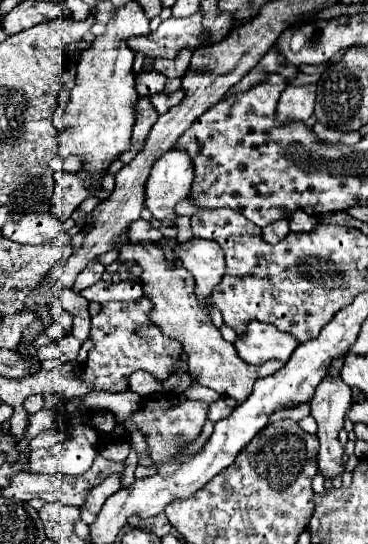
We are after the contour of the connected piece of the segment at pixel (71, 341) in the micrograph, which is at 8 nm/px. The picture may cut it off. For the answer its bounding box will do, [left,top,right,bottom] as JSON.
[59,334,81,360]

